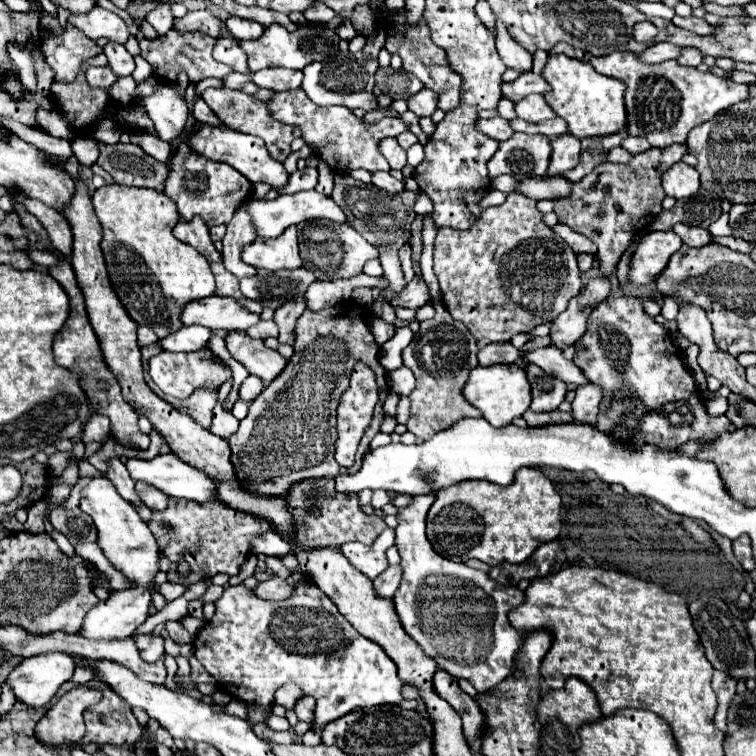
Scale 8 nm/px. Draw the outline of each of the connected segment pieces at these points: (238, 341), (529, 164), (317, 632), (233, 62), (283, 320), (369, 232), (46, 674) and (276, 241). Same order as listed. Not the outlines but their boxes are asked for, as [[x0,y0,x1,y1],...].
[[226,332,286,384],[488,132,550,180],[194,584,404,730],[214,38,250,74],[274,296,306,344],[332,174,422,300],[6,654,76,708],[242,226,302,272]]

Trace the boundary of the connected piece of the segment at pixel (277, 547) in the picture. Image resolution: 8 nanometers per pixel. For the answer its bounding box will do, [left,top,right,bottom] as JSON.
[252,530,290,558]

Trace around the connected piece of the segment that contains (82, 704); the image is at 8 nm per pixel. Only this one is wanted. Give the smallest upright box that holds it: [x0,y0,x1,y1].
[36,686,102,746]

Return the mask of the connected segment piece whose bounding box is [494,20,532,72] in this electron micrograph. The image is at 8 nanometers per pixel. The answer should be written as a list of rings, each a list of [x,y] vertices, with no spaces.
[[[496,20],[494,36],[496,36],[496,50],[508,68],[518,68],[522,72],[528,72],[532,68],[532,54],[526,52],[526,48],[522,48],[516,40],[510,40],[506,26],[500,20]]]

